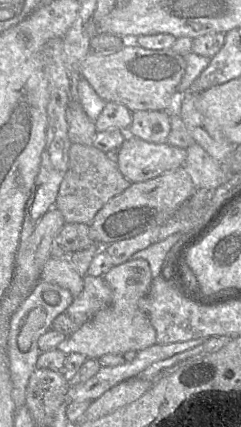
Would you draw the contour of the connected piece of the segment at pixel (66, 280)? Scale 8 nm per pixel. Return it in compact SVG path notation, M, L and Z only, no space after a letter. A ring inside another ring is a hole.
M50 257L44 264L39 279L67 289L73 300L83 288L83 277L75 271L68 259Z

